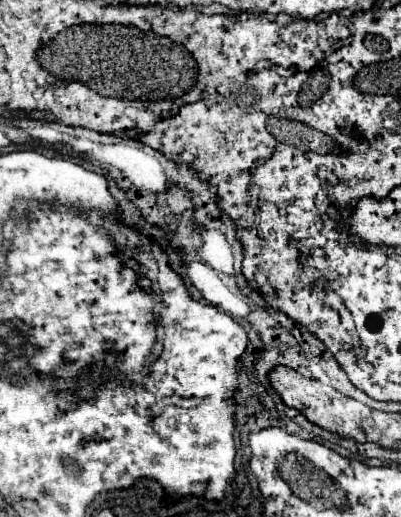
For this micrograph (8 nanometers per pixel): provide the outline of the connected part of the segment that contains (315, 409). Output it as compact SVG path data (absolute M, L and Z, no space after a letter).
M277 365L269 371L267 375L271 387L277 391L277 395L283 399L283 403L287 407L293 407L297 411L301 411L311 423L327 429L327 431L333 431L333 433L339 433L341 437L351 437L359 443L367 443L367 441L373 441L373 443L379 443L383 447L383 429L385 429L385 413L381 411L375 411L343 393L339 393L337 389L333 389L331 385L325 385L325 383L319 383L315 379L307 379L303 377L301 373L297 373L295 369L291 367L285 367L285 365Z

